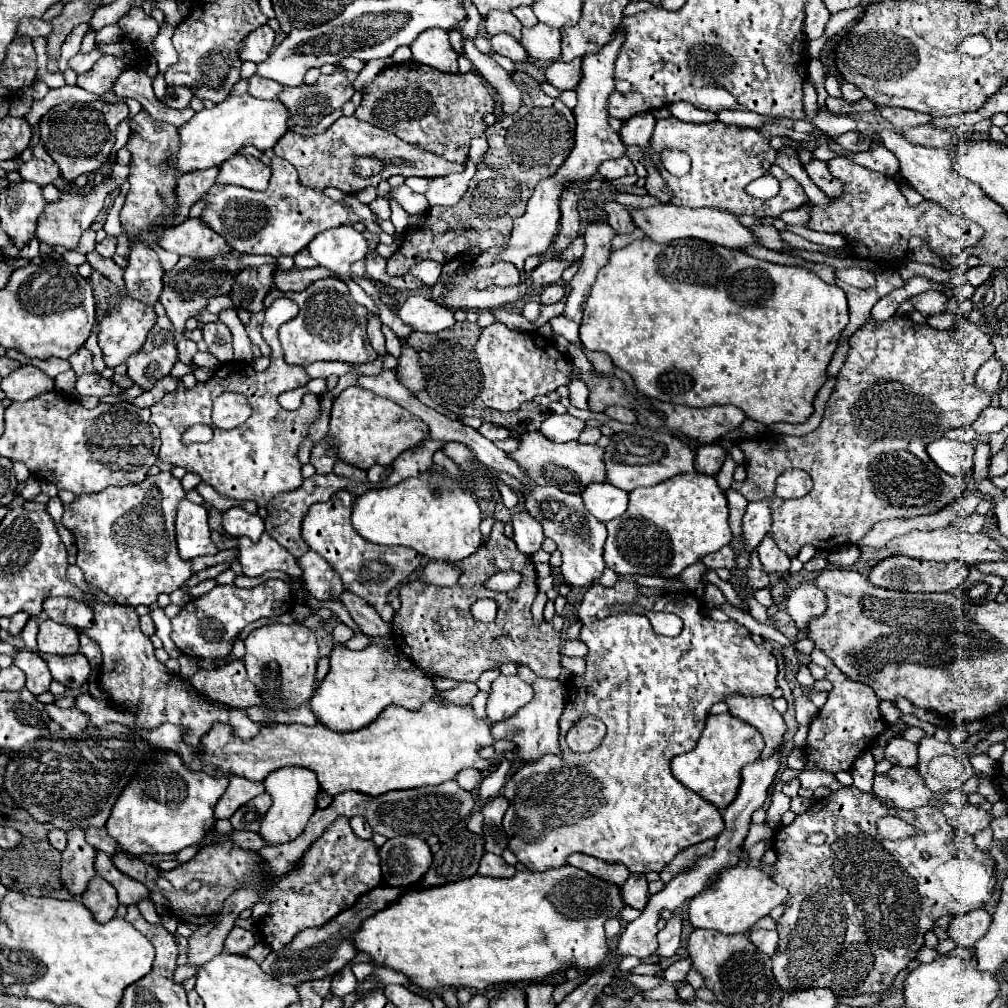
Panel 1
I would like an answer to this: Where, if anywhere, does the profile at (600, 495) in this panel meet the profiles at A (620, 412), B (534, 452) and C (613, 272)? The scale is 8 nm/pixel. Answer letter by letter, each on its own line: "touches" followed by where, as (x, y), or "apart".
A: apart
B: touches (592, 483)
C: apart

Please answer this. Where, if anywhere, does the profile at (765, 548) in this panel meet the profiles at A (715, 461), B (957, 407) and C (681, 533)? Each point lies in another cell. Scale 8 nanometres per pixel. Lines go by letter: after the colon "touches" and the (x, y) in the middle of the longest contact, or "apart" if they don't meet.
A: apart
B: touches (778, 546)
C: apart

